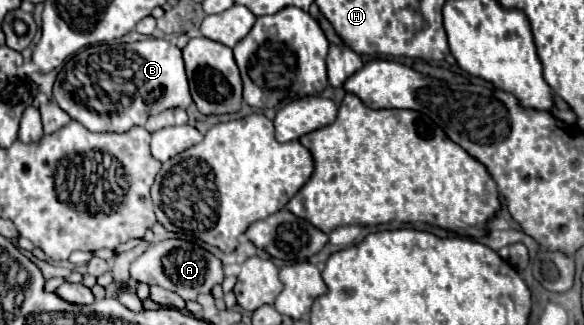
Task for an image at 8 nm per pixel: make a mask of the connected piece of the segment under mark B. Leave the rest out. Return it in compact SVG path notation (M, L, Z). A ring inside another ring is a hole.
M146 38L134 44L94 44L72 56L62 66L54 82L54 102L90 132L126 132L132 126L144 126L150 114L160 114L168 108L188 108L192 104L192 96L184 72L182 52L168 40Z

